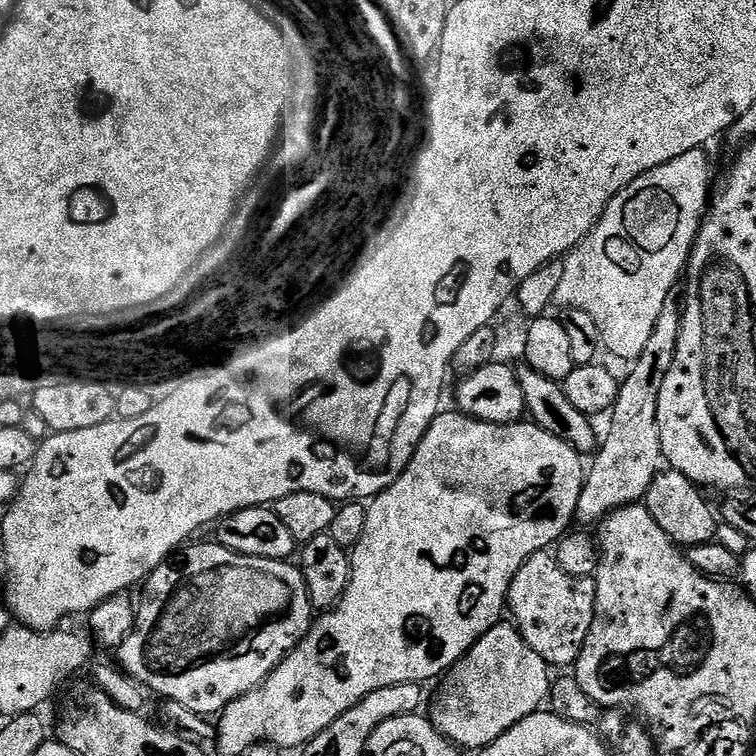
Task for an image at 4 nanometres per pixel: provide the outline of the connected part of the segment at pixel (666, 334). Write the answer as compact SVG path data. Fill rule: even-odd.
M674 290L658 314L658 322L650 333L650 339L637 360L631 361L628 377L620 380L616 404L612 407L608 437L594 453L596 461L590 464L584 477L582 494L578 498L576 520L584 526L596 526L615 508L641 503L647 497L654 478L662 470L662 442L658 438L658 394L662 394L662 382L674 366L674 354L678 350L678 334L682 330L682 296Z

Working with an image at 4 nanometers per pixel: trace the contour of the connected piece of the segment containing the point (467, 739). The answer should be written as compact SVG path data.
M511 623L495 624L471 650L448 669L432 700L432 725L461 750L490 746L510 726L541 711L550 696L550 666L520 636Z

